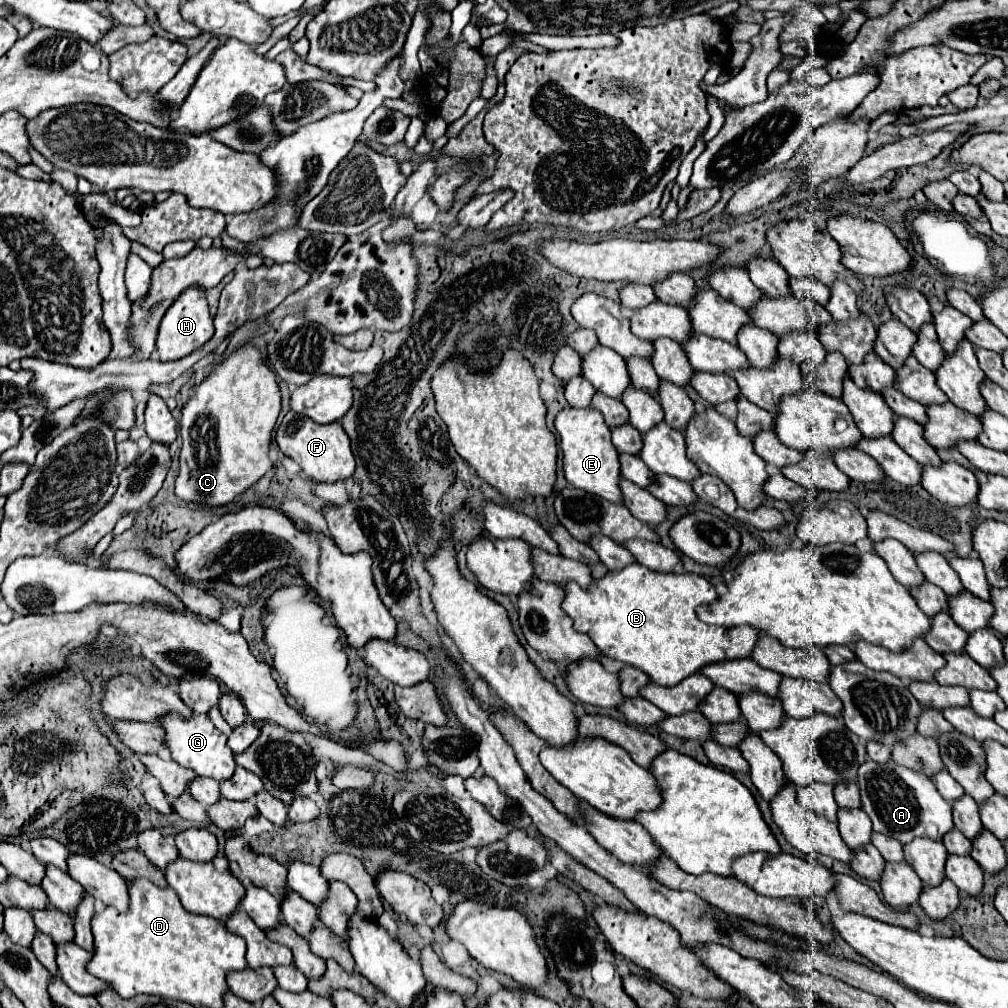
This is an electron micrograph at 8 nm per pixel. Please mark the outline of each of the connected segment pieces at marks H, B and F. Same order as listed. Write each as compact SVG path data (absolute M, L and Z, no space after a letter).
M190 287L186 289L166 311L156 339L156 349L160 353L160 361L178 361L198 347L202 347L212 337L212 317L208 313L208 305L204 299L204 291Z
M632 563L618 573L610 571L606 577L594 579L590 589L568 583L564 611L572 617L574 629L588 635L606 657L642 669L656 685L674 687L686 677L700 673L706 665L748 659L760 639L760 631L754 627L728 631L702 623L696 607L716 601L714 585L700 575L666 575Z
M288 411L280 427L276 429L276 443L282 449L282 453L294 459L302 467L302 471L314 481L324 481L324 483L334 483L340 479L344 481L356 469L354 455L350 451L350 439L338 421L328 425L318 425L312 423L310 419L304 419L302 415Z

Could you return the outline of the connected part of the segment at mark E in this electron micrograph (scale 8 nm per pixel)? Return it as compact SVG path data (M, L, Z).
M566 407L564 411L558 413L554 427L560 435L560 447L562 447L562 455L564 455L564 475L566 481L572 487L584 489L588 493L594 493L606 501L612 503L622 503L624 495L620 489L620 459L618 459L618 451L612 445L610 439L610 429L604 423L604 417L600 415L600 411L588 407L588 409L574 409L574 407Z

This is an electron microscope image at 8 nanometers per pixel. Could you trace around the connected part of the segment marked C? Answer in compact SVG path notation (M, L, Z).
M244 345L196 387L194 397L184 407L176 497L222 507L252 487L274 467L268 451L278 413L280 389L276 375L264 365L258 349Z

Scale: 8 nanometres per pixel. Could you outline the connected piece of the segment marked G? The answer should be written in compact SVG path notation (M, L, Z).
M166 715L160 725L166 731L166 747L170 749L176 763L196 771L200 777L210 777L216 781L226 781L234 775L234 753L228 751L226 737L212 725L208 715L196 715L192 719L184 719L180 715Z

